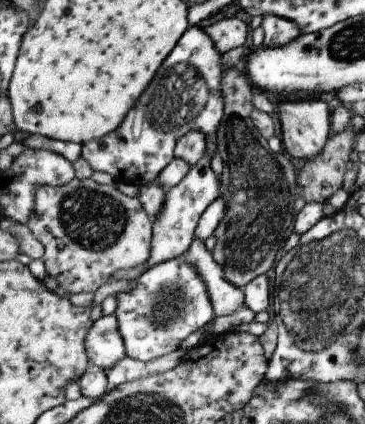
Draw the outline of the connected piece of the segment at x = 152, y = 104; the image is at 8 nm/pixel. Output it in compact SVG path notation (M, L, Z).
M190 26L183 33L183 36L178 40L178 43L170 52L170 55L168 55L168 57L163 61L163 64L158 68L154 79L148 84L148 87L146 87L146 89L142 92L142 95L140 95L137 99L136 103L134 103L134 107L130 108L130 111L128 111L126 117L122 120L122 123L114 131L111 131L102 138L91 139L81 145L81 156L91 165L93 171L104 171L108 173L108 175L112 175L116 184L130 183L130 185L138 185L141 187L144 184L157 179L158 174L173 160L176 142L195 129L204 134L207 156L212 159L212 156L218 149L218 126L221 125L223 115L225 114L225 101L221 92L221 77L223 68L221 66L222 55L216 49L213 39L203 29L204 28L201 28L200 26Z

